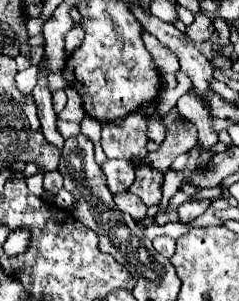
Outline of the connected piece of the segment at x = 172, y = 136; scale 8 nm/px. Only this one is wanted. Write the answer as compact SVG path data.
M189 119L181 123L169 123L167 137L161 143L159 151L147 153L143 161L147 161L159 171L167 171L177 155L191 151L195 145L197 145L197 127Z

